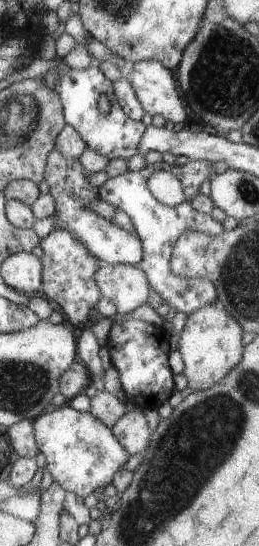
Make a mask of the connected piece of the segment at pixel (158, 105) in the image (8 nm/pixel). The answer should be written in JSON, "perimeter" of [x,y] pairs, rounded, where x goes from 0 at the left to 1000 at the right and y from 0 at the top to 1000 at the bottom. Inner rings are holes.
{"perimeter":[[[595,110],[521,115],[490,147],[560,207],[610,223],[714,225],[722,203],[683,167],[683,148],[629,115]]]}

